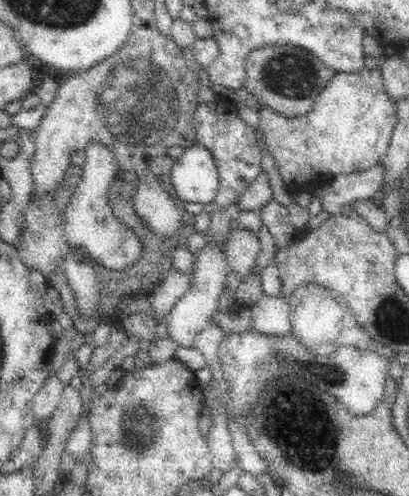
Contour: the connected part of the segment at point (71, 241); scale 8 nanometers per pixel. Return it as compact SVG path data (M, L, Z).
M98 143L87 145L84 153L81 179L64 209L64 238L74 252L87 252L93 263L108 270L124 270L138 262L143 251L141 240L114 216L109 206L109 190L119 174L116 157Z

